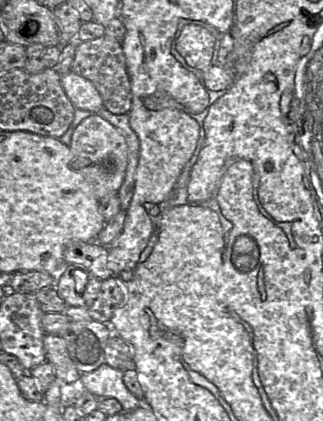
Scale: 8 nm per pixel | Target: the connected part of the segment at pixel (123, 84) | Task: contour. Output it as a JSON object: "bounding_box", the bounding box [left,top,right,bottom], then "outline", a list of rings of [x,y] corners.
{"bounding_box":[71,35,132,113],"outline":[[[104,35],[80,42],[76,48],[71,71],[93,83],[103,99],[104,107],[111,113],[129,113],[132,106],[131,83],[120,41]]]}

